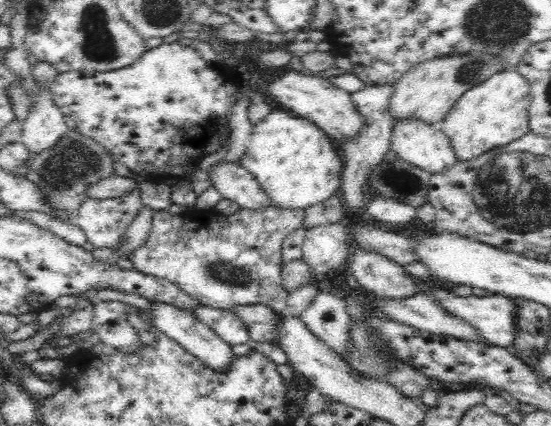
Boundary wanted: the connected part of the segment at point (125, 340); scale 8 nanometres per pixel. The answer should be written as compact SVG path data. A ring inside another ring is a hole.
M100 301L93 305L93 320L91 329L98 333L104 344L112 347L116 351L129 351L136 353L140 349L137 331L127 320L130 312L136 312L138 308L120 301Z

